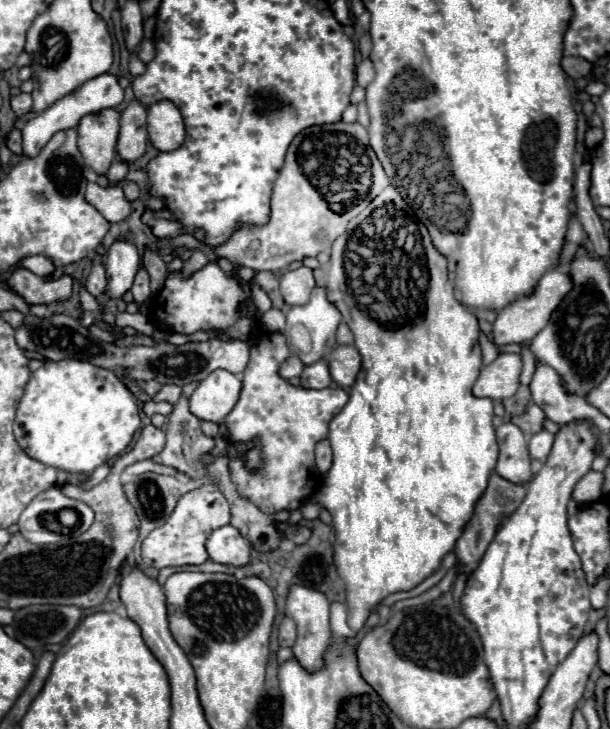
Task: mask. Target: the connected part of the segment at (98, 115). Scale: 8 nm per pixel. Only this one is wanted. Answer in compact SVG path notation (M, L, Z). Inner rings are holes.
M104 108L88 114L78 124L78 148L84 162L96 172L106 174L116 158L116 140L120 130L120 112Z

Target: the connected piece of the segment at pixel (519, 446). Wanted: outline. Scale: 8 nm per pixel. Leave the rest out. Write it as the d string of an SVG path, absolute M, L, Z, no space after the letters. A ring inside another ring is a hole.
M504 422L496 428L500 456L496 462L496 474L510 482L526 482L532 476L532 460L522 430L512 422Z

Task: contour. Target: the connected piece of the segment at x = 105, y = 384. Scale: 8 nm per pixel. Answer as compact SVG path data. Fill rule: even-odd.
M46 360L36 372L30 372L30 380L24 388L24 396L18 404L14 420L14 436L28 456L58 470L84 474L118 456L130 444L138 428L140 416L134 394L114 372L108 372L106 368L96 368L88 360Z

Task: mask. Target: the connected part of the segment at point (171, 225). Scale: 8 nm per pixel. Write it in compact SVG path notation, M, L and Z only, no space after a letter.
M146 208L142 212L142 222L152 230L152 234L156 238L174 238L174 236L180 236L184 234L184 226L180 222L174 222L174 220L164 220L164 218L156 218L156 212Z

